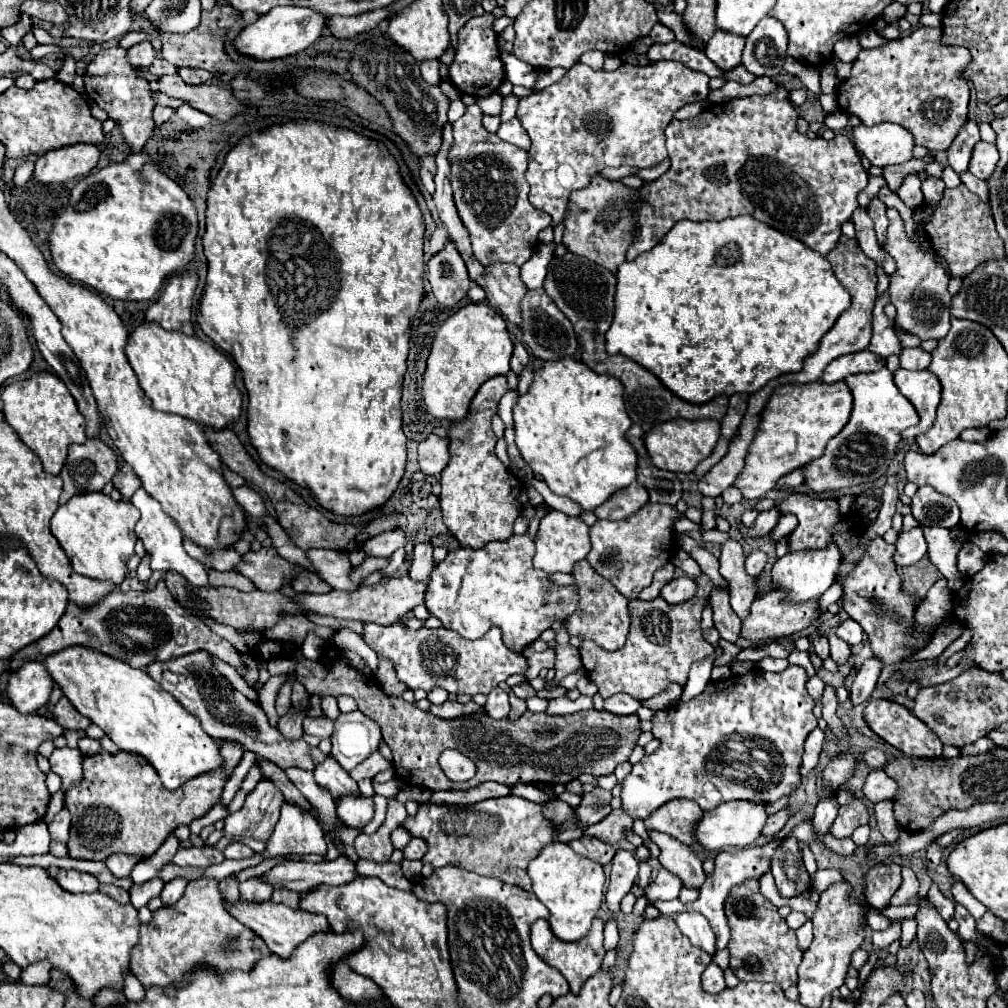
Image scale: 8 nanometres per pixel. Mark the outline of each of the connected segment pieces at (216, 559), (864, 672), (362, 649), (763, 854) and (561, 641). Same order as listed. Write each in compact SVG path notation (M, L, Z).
M184 539L184 549L190 553L190 557L198 559L206 567L212 565L216 571L230 571L230 569L234 569L242 561L242 555L238 551L234 551L234 549L232 551L224 551L224 553L206 555L200 547L194 547L194 543L190 539Z
M870 657L862 663L860 671L856 673L856 679L854 679L854 685L850 689L850 701L852 705L860 705L864 701L870 699L872 691L876 689L876 681L878 681L878 675L884 667L884 661L882 659L876 659L876 657Z
M352 629L338 631L338 633L334 635L334 643L336 643L338 649L350 649L350 651L358 653L358 655L366 661L370 673L376 675L376 671L378 671L378 655L376 655L376 651L372 651L372 649L366 645L366 641L364 641L358 633L354 633Z
M778 837L778 839L772 839L772 841L768 841L766 845L758 845L758 847L720 851L718 857L714 859L714 861L716 861L716 869L714 869L712 875L708 875L704 887L700 887L700 897L698 897L694 903L682 905L680 899L672 899L672 901L654 901L652 905L658 907L660 913L666 915L666 917L672 917L672 915L676 915L676 913L680 913L680 911L698 911L698 913L702 913L702 915L708 919L708 923L710 923L710 927L712 927L712 931L716 935L717 949L724 949L730 940L730 927L727 917L724 915L724 903L726 903L726 899L728 899L732 887L744 883L744 881L750 879L750 877L760 879L766 871L770 871L770 859L772 859L772 855L774 855L774 851L776 851L776 847L778 847L780 843L782 843L782 839Z
M552 621L550 625L554 631L556 631L556 677L552 681L546 681L546 689L552 689L554 685L558 685L566 675L574 673L576 669L582 667L582 661L580 661L580 653L576 647L572 647L568 641L568 631L564 629L564 621Z

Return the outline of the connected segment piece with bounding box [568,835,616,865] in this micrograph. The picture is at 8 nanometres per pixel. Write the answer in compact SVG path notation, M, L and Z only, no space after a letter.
M586 835L572 841L572 843L568 843L568 845L576 853L580 853L580 855L584 855L584 857L600 863L600 865L608 865L612 861L614 853L616 853L616 849L612 845L608 845L608 843L604 843L604 841L596 839L596 837L586 837Z

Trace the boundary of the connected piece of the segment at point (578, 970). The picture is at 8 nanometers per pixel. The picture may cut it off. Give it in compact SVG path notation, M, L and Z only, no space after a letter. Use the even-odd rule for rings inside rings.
M596 917L594 923L592 923L590 933L588 933L584 939L568 943L568 941L558 939L558 937L550 931L550 923L548 923L546 919L538 919L538 921L532 925L532 929L530 929L530 939L532 939L534 951L536 951L548 965L556 967L556 969L566 977L566 981L570 983L570 991L578 995L580 989L582 989L582 985L584 985L584 981L586 981L590 975L594 975L596 971L600 971L600 967L602 967L602 959L604 959L604 955L606 955L602 931L604 931L604 921Z

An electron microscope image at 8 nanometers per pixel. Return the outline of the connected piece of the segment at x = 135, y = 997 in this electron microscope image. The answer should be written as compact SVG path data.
M132 973L126 975L123 992L127 1000L133 1002L140 1001L145 997L143 985Z

